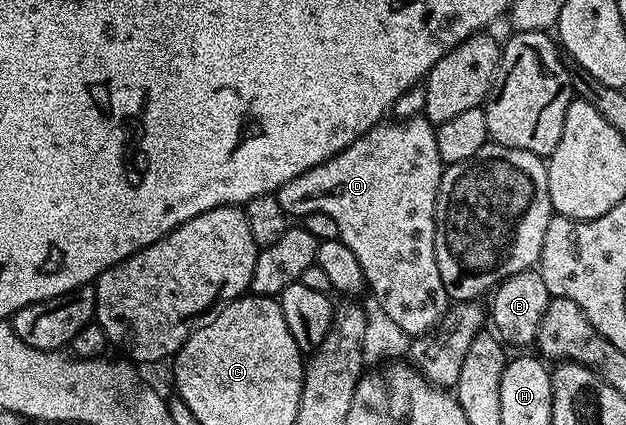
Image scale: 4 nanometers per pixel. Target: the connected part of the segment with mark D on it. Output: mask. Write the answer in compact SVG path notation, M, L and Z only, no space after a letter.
M423 114L411 116L409 120L396 120L391 122L392 124L388 123L375 124L365 136L358 137L353 144L346 146L346 150L342 150L337 156L331 156L326 162L290 178L290 182L286 182L274 195L289 218L296 218L296 216L303 218L317 212L318 214L330 214L330 218L334 218L334 222L338 222L340 240L346 246L350 246L354 258L358 258L358 266L362 266L364 271L367 291L369 293L372 291L373 298L377 300L375 303L378 308L388 314L394 322L398 322L398 326L406 332L408 337L415 338L431 333L450 307L450 297L446 286L442 286L442 274L438 274L438 262L436 261L436 199L440 189L440 179L446 166L440 161L438 154L436 128Z

